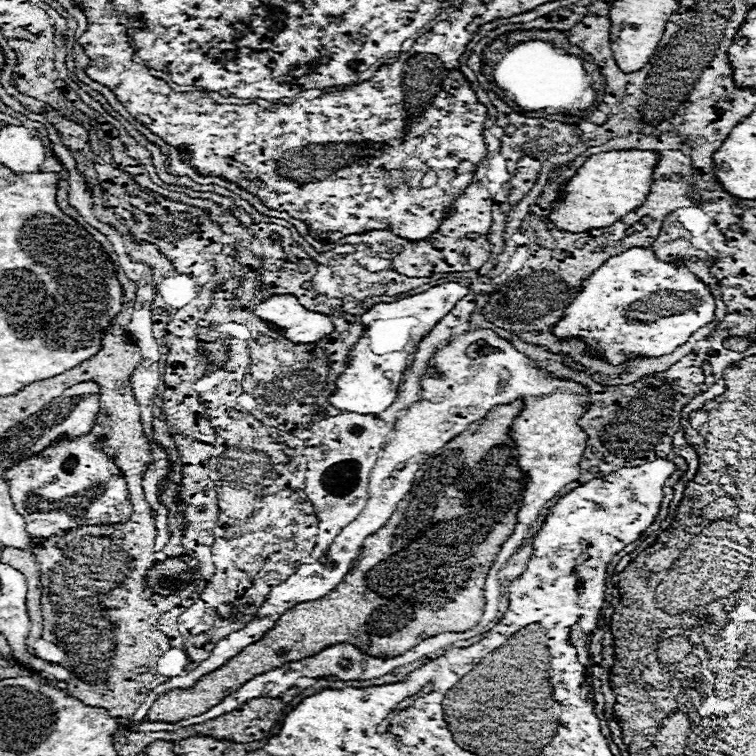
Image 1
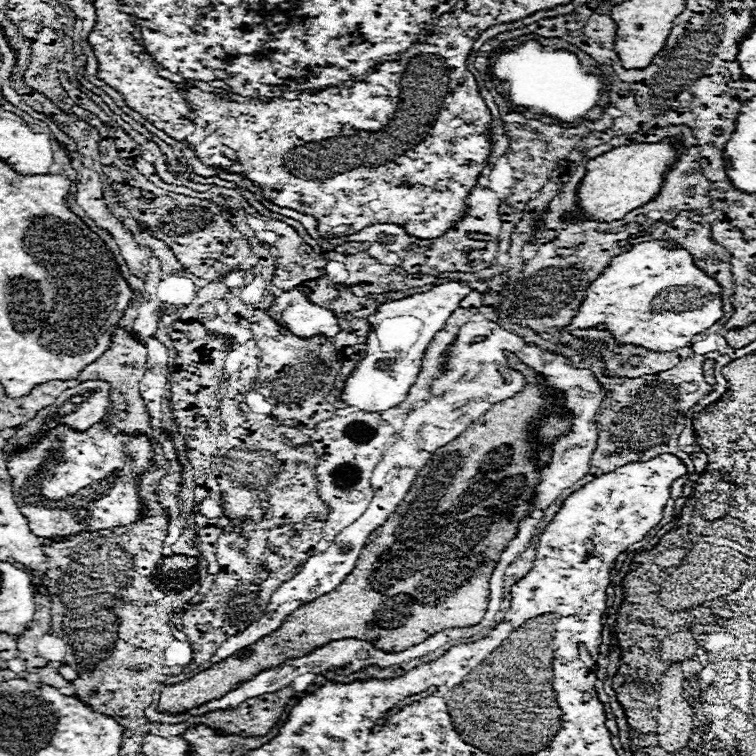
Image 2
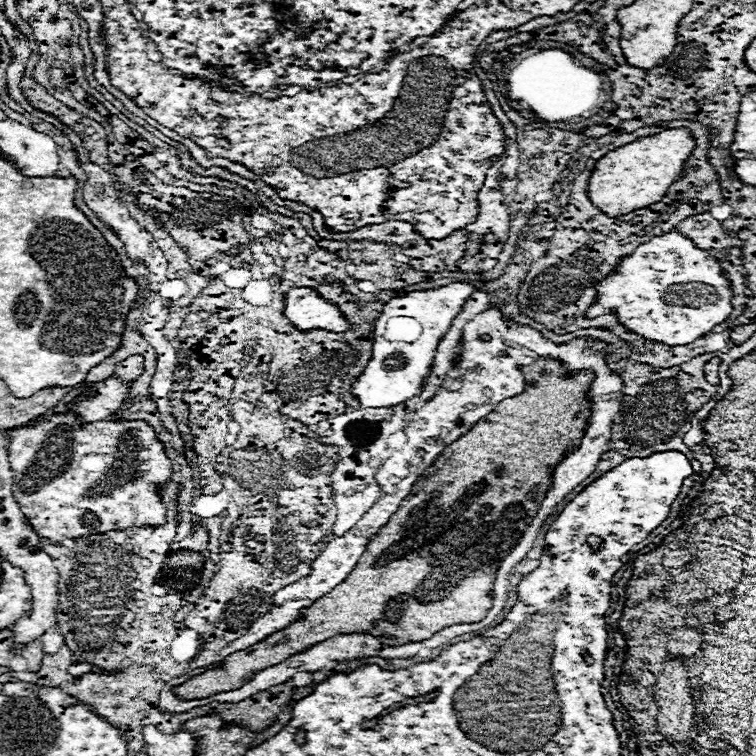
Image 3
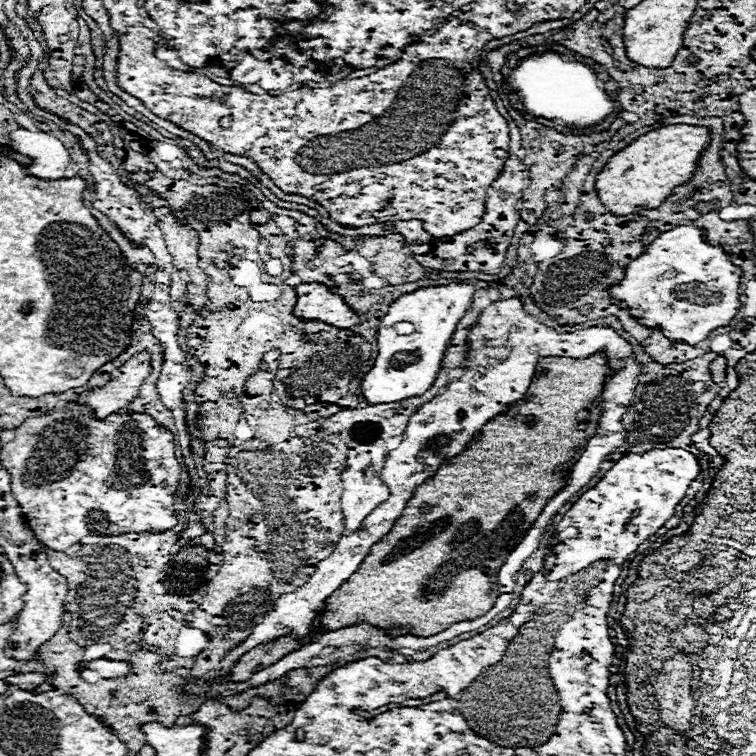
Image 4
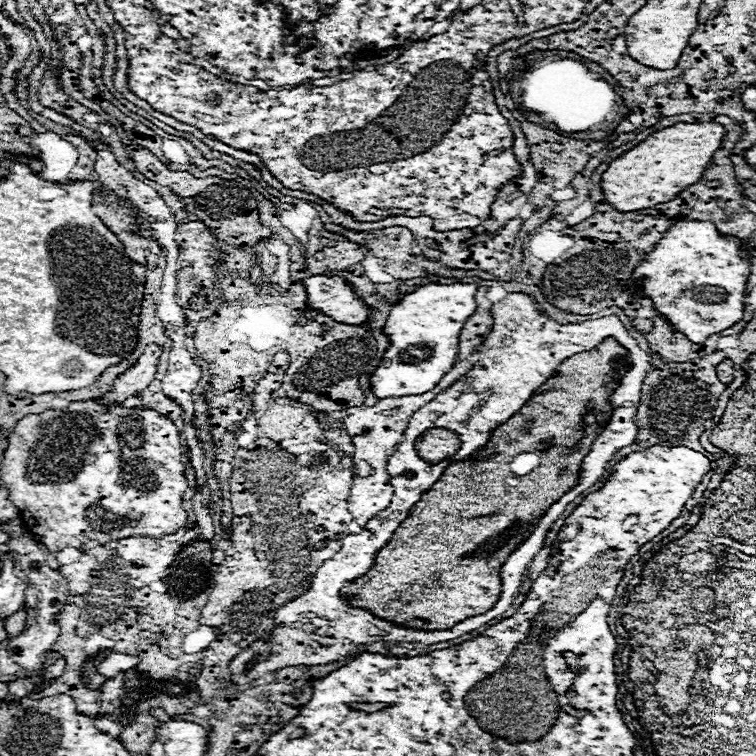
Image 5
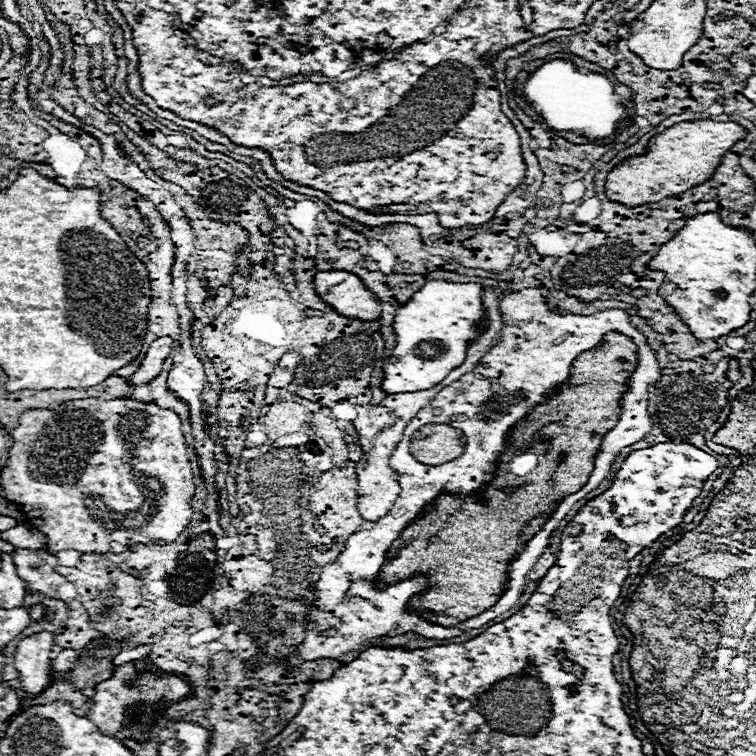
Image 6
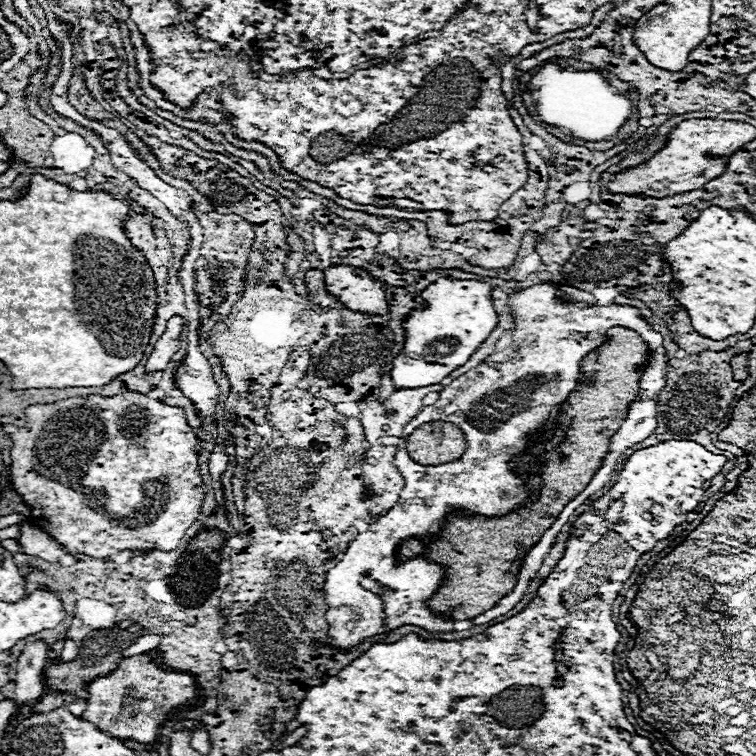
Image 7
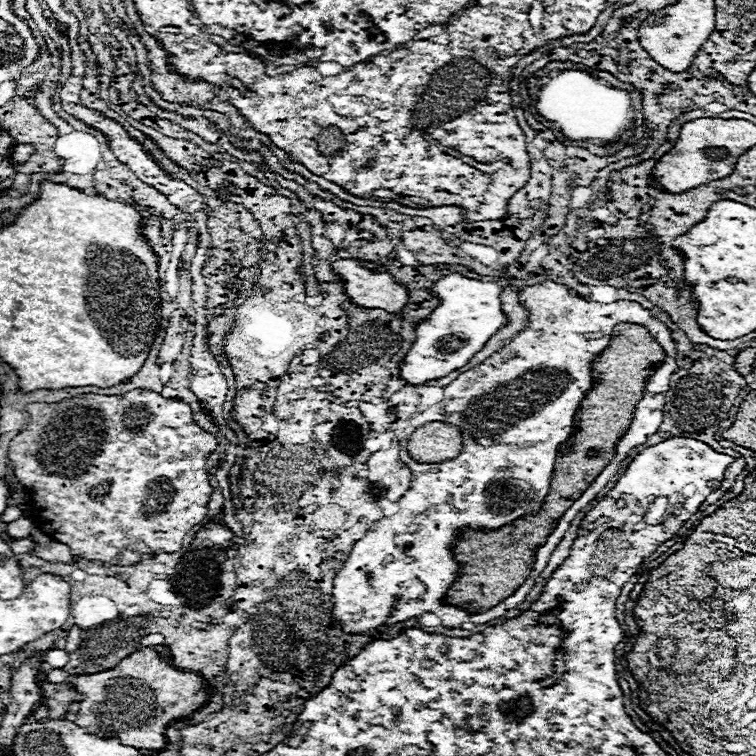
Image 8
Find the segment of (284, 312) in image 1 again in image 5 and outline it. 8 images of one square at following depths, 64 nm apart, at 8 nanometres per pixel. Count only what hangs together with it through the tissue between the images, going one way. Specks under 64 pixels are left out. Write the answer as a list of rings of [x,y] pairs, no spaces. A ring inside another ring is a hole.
[[[310,276],[304,284],[308,304],[326,316],[346,324],[364,324],[370,318],[370,308],[342,276]]]

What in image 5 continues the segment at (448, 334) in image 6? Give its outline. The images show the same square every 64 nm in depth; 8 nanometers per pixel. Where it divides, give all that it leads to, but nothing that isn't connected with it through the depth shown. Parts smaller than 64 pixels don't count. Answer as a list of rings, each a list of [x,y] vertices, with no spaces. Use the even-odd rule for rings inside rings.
[[[424,284],[394,304],[384,334],[390,338],[390,350],[370,378],[372,392],[378,398],[398,398],[432,390],[440,378],[450,372],[458,360],[458,342],[464,322],[476,310],[478,284]]]

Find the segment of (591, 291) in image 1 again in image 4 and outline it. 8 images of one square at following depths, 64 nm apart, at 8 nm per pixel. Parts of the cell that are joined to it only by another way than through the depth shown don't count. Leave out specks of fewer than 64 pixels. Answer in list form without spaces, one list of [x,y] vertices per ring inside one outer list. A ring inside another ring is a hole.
[[[682,224],[646,246],[646,252],[626,266],[626,278],[612,286],[610,296],[624,300],[642,324],[662,328],[666,338],[698,344],[738,314],[740,276],[742,268],[732,264],[724,246],[704,242],[704,230]]]

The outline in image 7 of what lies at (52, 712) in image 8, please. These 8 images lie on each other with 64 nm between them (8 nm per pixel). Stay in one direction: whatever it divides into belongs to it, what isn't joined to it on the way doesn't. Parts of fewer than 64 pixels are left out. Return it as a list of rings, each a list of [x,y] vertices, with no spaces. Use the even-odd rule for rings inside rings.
[[[132,624],[128,630],[120,630],[118,626],[112,628],[102,628],[102,630],[94,630],[86,636],[86,640],[80,648],[80,654],[66,664],[52,664],[50,668],[46,668],[46,690],[50,692],[70,692],[76,694],[78,698],[88,698],[86,692],[86,684],[90,680],[94,680],[96,676],[104,676],[110,674],[110,670],[116,670],[120,660],[122,660],[122,652],[132,646],[138,638],[142,636],[142,628],[140,624]]]

